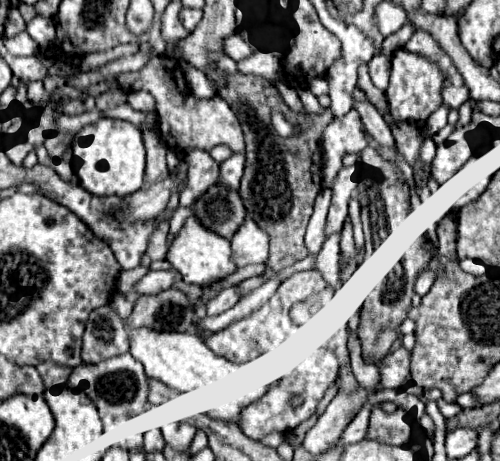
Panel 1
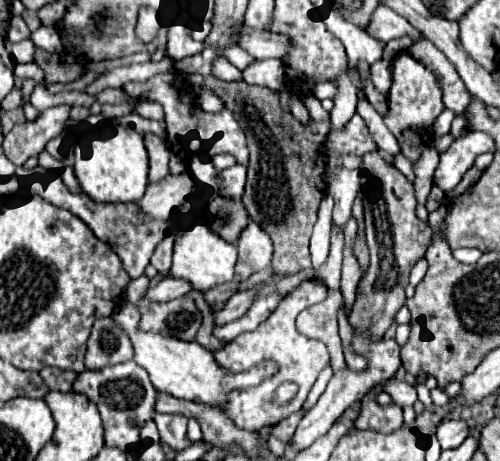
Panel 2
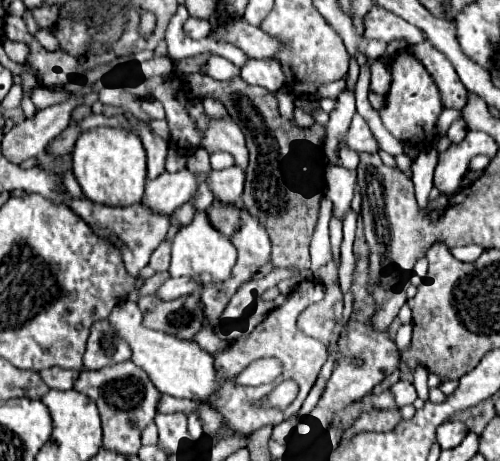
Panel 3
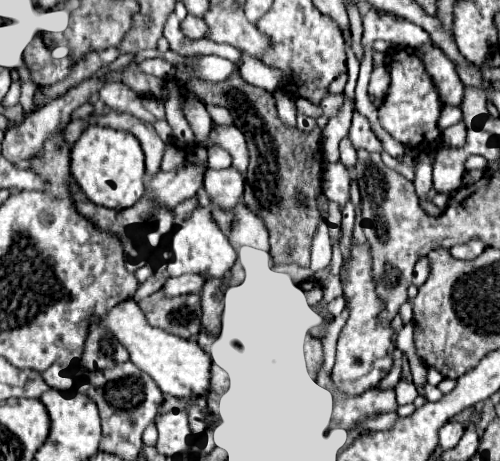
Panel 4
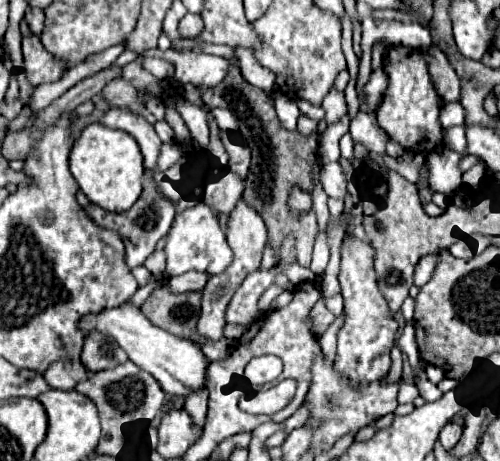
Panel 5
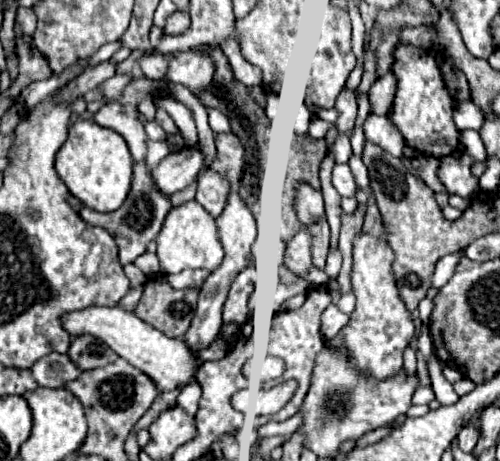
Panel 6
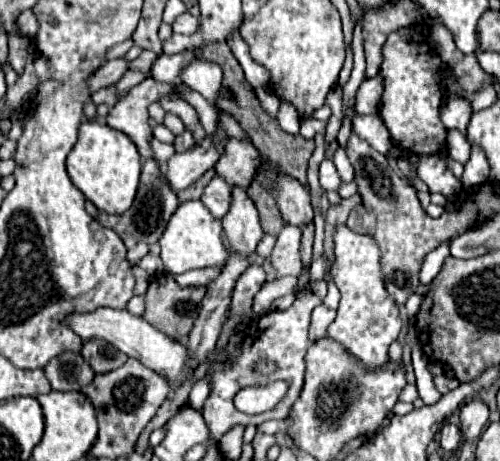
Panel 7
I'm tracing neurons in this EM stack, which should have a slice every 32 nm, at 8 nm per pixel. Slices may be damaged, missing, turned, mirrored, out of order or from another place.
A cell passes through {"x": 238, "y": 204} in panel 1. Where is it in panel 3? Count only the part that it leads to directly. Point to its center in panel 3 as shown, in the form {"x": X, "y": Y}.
{"x": 226, "y": 218}

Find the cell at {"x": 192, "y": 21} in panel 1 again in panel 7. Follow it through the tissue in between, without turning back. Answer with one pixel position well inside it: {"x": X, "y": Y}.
{"x": 188, "y": 24}

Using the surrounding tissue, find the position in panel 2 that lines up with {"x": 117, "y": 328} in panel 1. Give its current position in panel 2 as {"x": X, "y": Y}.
{"x": 123, "y": 336}

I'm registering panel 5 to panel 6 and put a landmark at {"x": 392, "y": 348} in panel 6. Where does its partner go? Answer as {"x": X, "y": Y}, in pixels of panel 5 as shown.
{"x": 379, "y": 346}

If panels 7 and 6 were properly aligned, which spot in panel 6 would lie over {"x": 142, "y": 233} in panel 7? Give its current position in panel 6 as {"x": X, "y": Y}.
{"x": 134, "y": 232}

